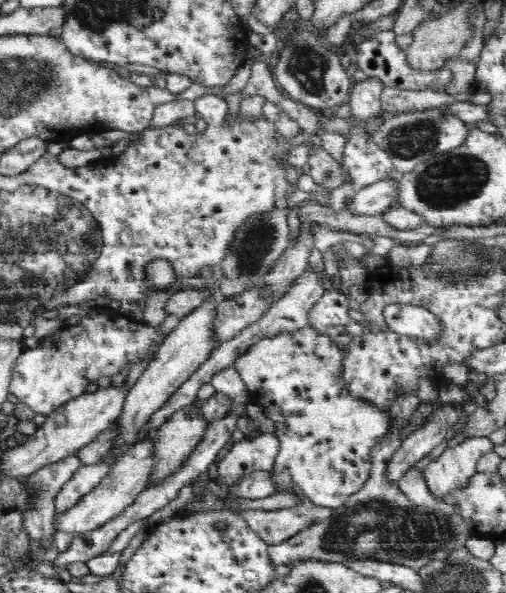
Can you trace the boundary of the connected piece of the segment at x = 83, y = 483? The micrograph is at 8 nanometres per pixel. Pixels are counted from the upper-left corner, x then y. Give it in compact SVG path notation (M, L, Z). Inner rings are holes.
M106 462L82 465L57 494L55 498L56 514L62 514L70 507L77 505L84 498L84 495L91 493L108 477L110 471L112 471L112 464Z

